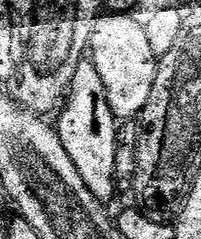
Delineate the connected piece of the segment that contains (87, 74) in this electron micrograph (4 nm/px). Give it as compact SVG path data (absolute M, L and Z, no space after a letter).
M84 59L78 66L70 95L59 116L58 131L62 138L62 146L66 146L66 154L70 154L70 162L78 166L78 174L82 174L82 182L86 182L90 194L94 194L94 198L98 198L101 202L114 199L118 121L108 105L106 86L102 86L102 78L98 78L98 70L91 59Z

